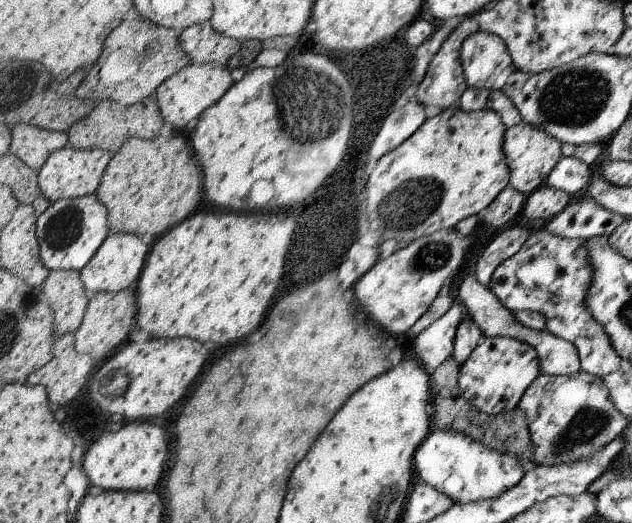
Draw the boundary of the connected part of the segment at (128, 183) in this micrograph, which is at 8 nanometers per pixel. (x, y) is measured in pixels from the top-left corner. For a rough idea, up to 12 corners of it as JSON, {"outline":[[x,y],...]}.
{"outline":[[181,137],[131,138],[97,193],[113,233],[154,239],[197,209]]}

